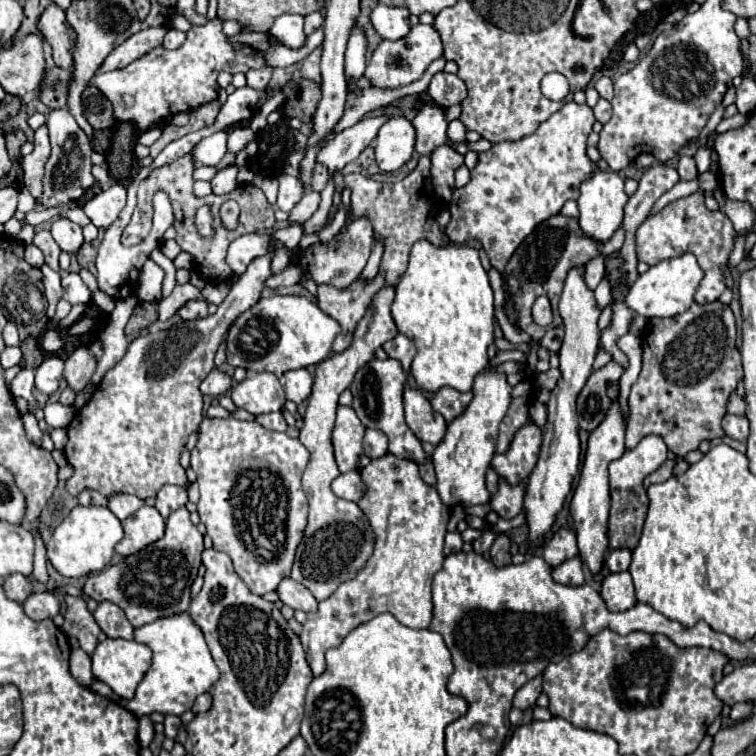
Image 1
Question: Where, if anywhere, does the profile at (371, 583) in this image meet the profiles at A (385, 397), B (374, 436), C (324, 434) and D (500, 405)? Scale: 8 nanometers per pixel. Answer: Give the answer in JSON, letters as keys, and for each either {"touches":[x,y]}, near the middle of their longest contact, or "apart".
{"A":{"touches":[403,458]},"B":{"touches":[377,458]},"C":{"touches":[369,555]},"D":{"touches":[440,498]}}

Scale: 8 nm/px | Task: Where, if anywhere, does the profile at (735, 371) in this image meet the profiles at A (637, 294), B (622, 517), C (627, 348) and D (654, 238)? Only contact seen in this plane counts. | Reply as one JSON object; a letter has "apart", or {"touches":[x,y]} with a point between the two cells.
{"A":{"touches":[672,316]},"B":{"touches":[649,435]},"C":{"touches":[636,378]},"D":{"touches":[706,302]}}

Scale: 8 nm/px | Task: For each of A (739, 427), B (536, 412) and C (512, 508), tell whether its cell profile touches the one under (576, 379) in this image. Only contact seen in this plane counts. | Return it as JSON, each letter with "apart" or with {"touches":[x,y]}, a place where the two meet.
{"A":"apart","B":{"touches":[546,416]},"C":{"touches":[524,494]}}

